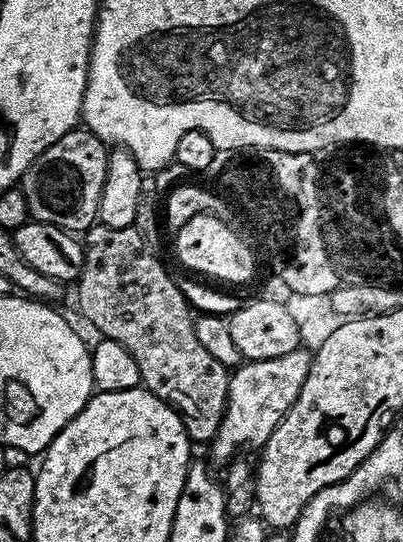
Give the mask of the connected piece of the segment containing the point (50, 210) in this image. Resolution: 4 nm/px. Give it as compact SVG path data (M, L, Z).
M86 127L70 129L64 137L57 139L53 147L49 147L23 173L21 188L25 199L29 203L31 217L36 221L53 223L57 227L66 229L68 233L76 235L96 224L99 216L99 200L101 187L105 187L105 175L109 160L108 146L95 133Z

